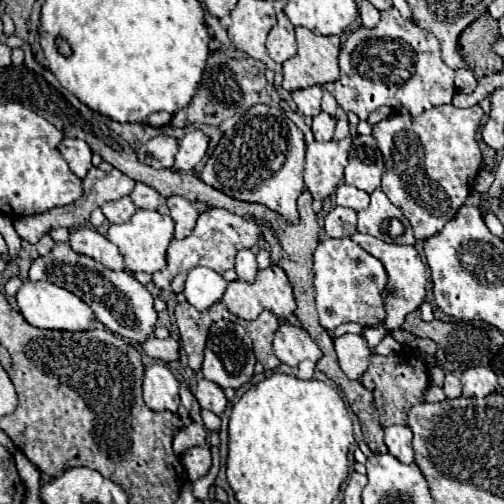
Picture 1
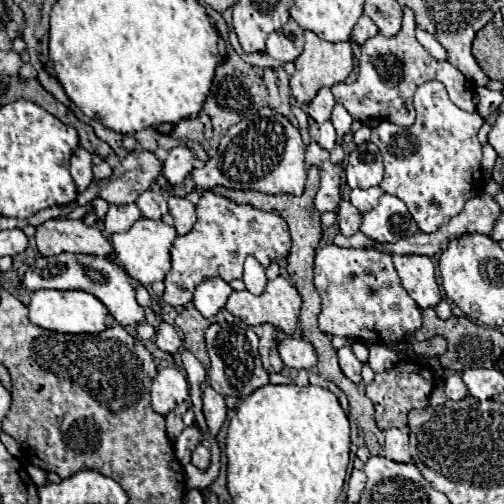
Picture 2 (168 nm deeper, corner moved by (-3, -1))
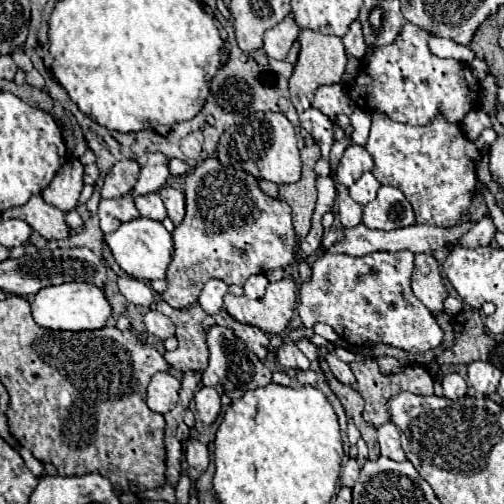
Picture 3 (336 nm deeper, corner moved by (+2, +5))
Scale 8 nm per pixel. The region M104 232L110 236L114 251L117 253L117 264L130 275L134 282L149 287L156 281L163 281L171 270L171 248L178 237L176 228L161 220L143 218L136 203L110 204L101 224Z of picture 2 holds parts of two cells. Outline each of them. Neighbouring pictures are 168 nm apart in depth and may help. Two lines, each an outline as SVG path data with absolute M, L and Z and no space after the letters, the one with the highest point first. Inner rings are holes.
M136 203L124 205L110 204L101 226L104 232L111 236L116 232L125 232L139 218L143 217Z
M139 218L125 232L116 232L110 236L114 251L117 253L117 264L130 275L134 282L149 287L156 281L163 281L171 270L171 248L174 239L178 237L176 228L161 220Z

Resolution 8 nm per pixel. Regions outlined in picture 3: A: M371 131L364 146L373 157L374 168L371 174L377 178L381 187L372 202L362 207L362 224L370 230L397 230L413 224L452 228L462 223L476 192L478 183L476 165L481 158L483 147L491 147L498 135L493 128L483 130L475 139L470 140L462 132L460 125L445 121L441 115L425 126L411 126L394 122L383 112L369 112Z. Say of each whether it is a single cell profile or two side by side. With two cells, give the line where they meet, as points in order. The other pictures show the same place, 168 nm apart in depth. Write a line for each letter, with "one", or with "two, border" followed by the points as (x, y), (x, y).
A: two, border (382, 185), (392, 185), (406, 197), (414, 211), (416, 222)

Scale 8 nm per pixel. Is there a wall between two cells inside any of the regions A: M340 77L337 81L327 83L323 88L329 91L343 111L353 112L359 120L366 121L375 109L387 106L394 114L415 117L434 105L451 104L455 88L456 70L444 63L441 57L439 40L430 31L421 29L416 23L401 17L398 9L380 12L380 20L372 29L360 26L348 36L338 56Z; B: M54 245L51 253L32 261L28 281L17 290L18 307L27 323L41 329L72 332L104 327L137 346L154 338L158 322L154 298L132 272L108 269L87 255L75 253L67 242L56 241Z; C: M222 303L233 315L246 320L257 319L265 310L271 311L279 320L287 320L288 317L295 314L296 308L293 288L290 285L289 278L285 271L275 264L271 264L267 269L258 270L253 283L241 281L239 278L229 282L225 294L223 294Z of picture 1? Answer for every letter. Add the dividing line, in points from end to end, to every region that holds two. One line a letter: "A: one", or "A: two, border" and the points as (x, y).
A: one
B: two, border (28, 281), (48, 280), (66, 288), (92, 310), (103, 326)
C: one

